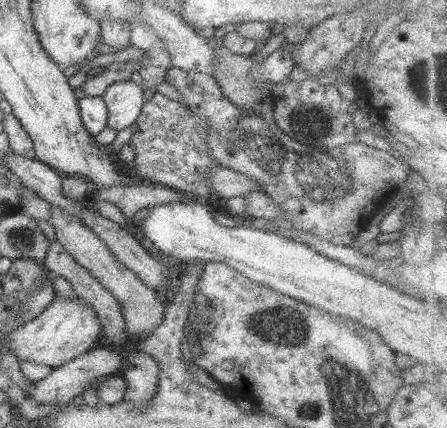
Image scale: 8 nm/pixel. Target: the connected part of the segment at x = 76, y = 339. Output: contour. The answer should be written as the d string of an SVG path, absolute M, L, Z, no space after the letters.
M75 294L72 297L56 297L39 316L23 322L16 331L11 330L9 336L5 336L5 347L15 355L17 364L27 361L54 369L95 347L101 330L96 314L91 307L85 306L84 301L76 299Z

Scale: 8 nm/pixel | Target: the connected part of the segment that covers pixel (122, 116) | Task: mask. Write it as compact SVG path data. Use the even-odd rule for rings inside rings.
M130 80L113 82L111 86L107 86L101 94L108 112L106 127L117 133L131 126L142 107L141 95L141 86Z

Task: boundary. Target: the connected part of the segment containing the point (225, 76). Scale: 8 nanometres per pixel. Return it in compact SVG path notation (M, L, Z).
M282 33L272 35L264 44L264 48L256 55L235 55L228 52L222 46L221 38L206 38L214 51L213 78L219 85L223 96L237 106L239 110L245 112L255 112L263 107L261 93L257 89L253 89L247 81L247 74L251 68L255 68L257 64L261 64L265 56L278 50L284 42Z

